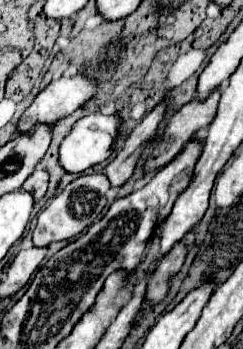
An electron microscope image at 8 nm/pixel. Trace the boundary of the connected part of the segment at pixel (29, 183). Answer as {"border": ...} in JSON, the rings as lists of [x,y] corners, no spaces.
{"border":[[[36,167],[36,171],[24,181],[22,189],[32,191],[32,193],[34,193],[34,199],[38,201],[38,199],[44,197],[44,193],[46,193],[46,189],[48,189],[48,181],[50,181],[48,171],[46,171],[44,167]]]}

